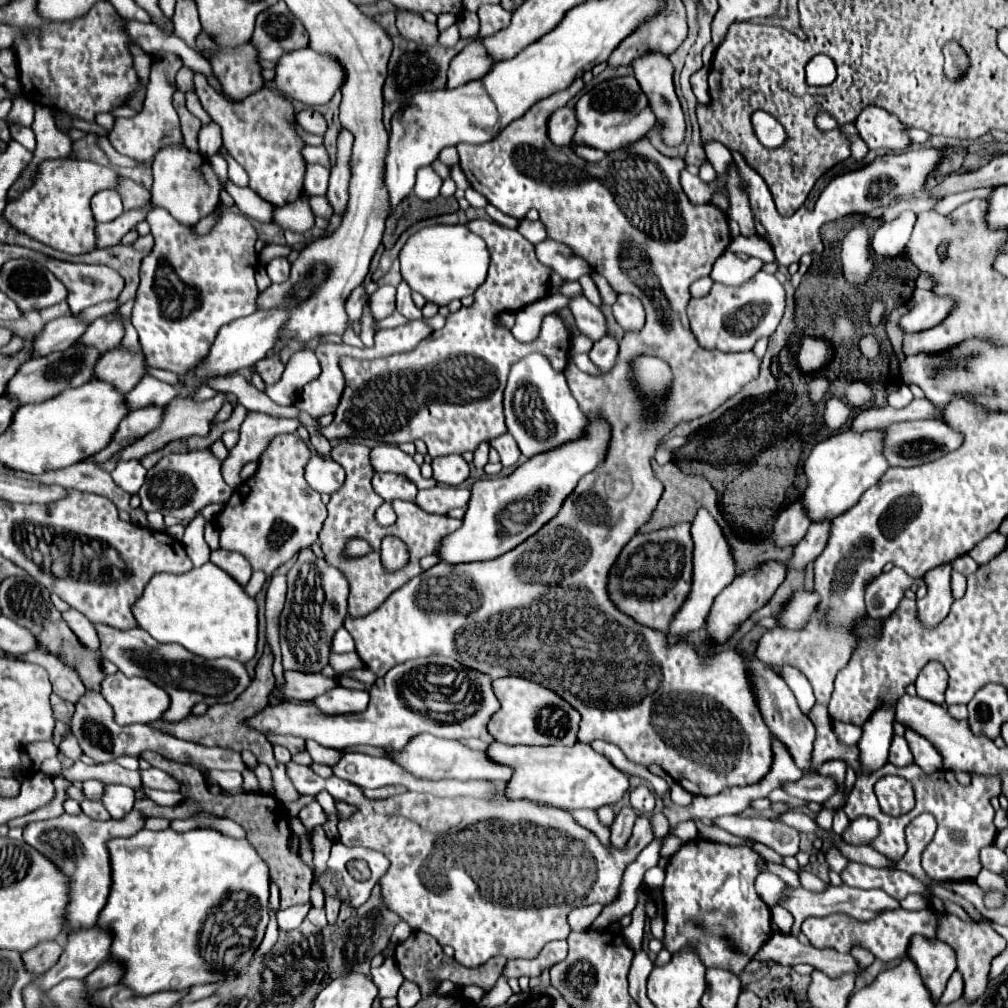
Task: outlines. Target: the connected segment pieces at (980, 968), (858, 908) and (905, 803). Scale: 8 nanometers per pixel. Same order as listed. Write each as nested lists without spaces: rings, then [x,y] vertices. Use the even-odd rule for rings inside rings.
[[[955,915],[939,917],[937,939],[945,941],[947,945],[951,945],[957,951],[957,961],[963,963],[963,969],[959,969],[963,973],[963,979],[965,979],[965,993],[963,993],[963,997],[973,1001],[979,995],[983,995],[983,991],[987,987],[987,981],[989,981],[991,961],[1005,949],[1005,939],[999,933],[995,933],[985,923],[967,923],[963,919],[955,917]]]
[[[829,885],[825,891],[821,893],[813,893],[813,891],[807,891],[807,889],[793,889],[793,887],[785,887],[783,889],[783,897],[777,901],[779,907],[787,909],[795,923],[791,934],[798,936],[800,933],[801,923],[809,917],[827,917],[831,913],[847,913],[859,921],[869,921],[873,919],[875,915],[879,915],[881,911],[889,911],[889,909],[899,909],[899,901],[889,897],[885,891],[881,889],[857,889],[857,887],[849,887],[849,885]]]
[[[887,775],[877,781],[877,799],[883,813],[899,817],[915,807],[915,793],[907,779],[897,775]]]

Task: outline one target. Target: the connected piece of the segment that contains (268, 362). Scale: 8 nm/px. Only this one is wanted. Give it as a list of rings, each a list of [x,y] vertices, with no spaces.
[[[271,355],[271,357],[261,359],[261,361],[255,365],[255,369],[257,369],[257,375],[259,375],[267,385],[273,385],[273,383],[277,383],[277,381],[281,379],[281,373],[283,373],[285,367],[283,367],[279,355]]]

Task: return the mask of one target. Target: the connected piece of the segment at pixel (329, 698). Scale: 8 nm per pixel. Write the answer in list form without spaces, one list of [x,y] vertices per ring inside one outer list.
[[[337,676],[333,678],[337,681],[337,689],[331,689],[331,691],[319,695],[317,699],[313,699],[313,703],[323,713],[343,715],[343,713],[359,713],[359,711],[367,709],[367,705],[369,705],[369,693],[367,693],[367,689],[363,689],[363,691],[345,689],[345,687],[339,685]]]

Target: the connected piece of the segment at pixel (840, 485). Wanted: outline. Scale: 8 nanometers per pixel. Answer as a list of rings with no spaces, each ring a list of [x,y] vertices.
[[[869,429],[863,433],[839,431],[813,447],[809,459],[805,461],[809,487],[803,493],[803,503],[811,521],[833,519],[845,513],[881,479],[881,475],[889,469],[887,459],[883,457],[883,433],[885,429]]]

